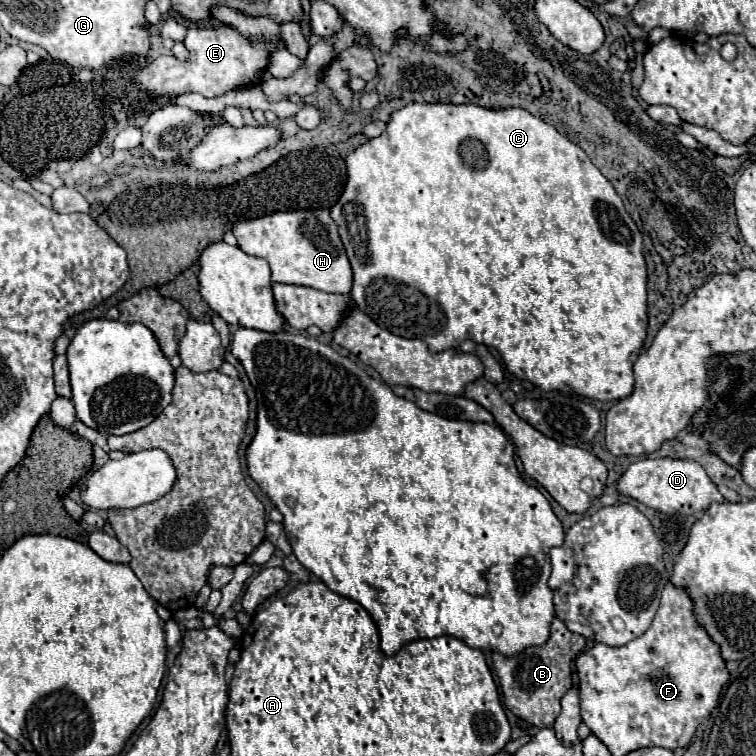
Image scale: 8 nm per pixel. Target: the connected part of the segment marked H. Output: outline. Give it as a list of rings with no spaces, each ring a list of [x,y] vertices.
[[[283,210],[233,224],[231,232],[239,248],[249,256],[265,258],[271,266],[271,282],[299,284],[331,294],[349,294],[353,272],[329,210]]]

